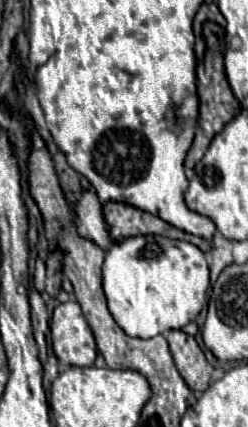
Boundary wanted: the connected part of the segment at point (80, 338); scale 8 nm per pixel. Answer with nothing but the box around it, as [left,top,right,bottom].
[51,303,97,367]

